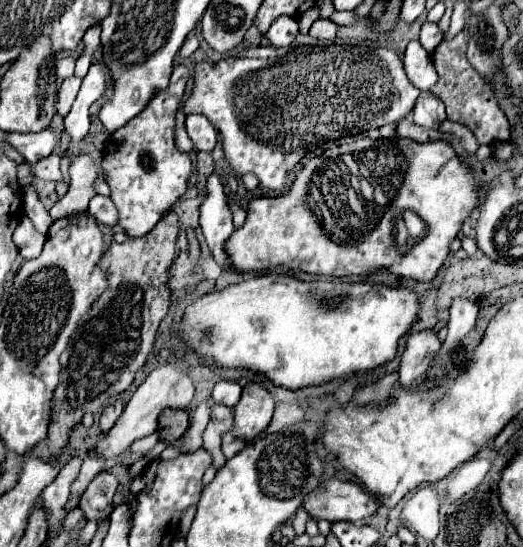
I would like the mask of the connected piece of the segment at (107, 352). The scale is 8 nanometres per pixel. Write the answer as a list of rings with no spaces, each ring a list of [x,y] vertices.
[[[169,211],[145,237],[137,239],[127,239],[125,243],[111,243],[111,247],[101,255],[99,267],[105,271],[109,287],[95,299],[93,307],[85,313],[85,319],[81,319],[79,327],[73,331],[67,349],[61,355],[61,373],[59,373],[59,385],[53,393],[53,403],[51,403],[51,425],[49,425],[49,451],[53,457],[61,455],[67,449],[71,431],[81,425],[83,415],[89,413],[99,413],[105,405],[105,399],[115,397],[123,393],[135,379],[135,373],[139,367],[143,367],[153,341],[157,327],[161,319],[169,311],[171,303],[171,289],[167,287],[167,271],[171,267],[173,255],[175,255],[175,243],[177,243],[177,215]]]

